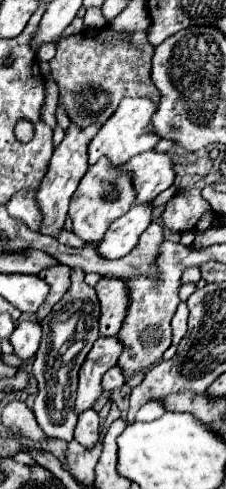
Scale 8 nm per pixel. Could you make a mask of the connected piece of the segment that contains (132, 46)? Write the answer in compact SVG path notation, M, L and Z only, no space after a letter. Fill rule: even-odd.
M111 28L83 30L79 34L61 38L57 54L49 62L51 76L59 86L59 104L77 128L89 124L103 126L117 110L123 98L149 96L159 104L159 92L151 82L151 56L155 46L149 44L145 32L117 32Z

